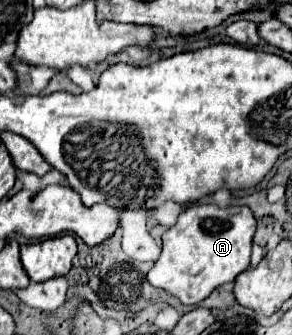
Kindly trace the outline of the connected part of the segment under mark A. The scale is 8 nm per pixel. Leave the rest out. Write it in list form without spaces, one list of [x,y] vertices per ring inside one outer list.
[[[217,205],[187,207],[173,227],[163,233],[163,251],[155,267],[147,273],[153,287],[175,295],[183,305],[197,305],[213,289],[231,283],[251,261],[251,241],[255,233],[255,217],[249,207],[219,209]]]

